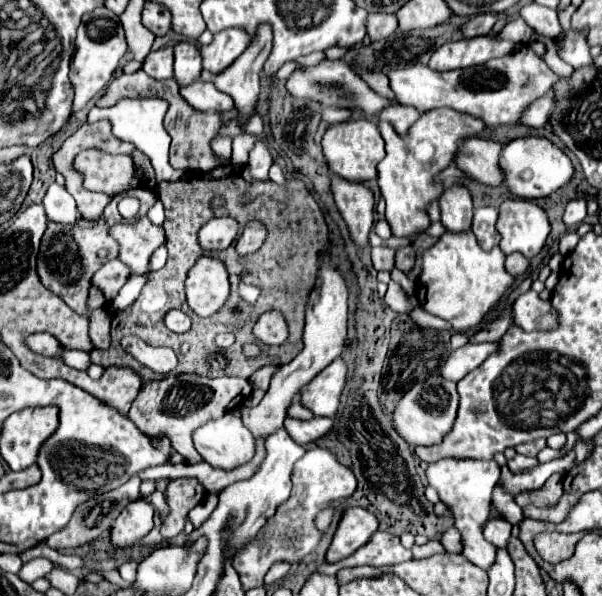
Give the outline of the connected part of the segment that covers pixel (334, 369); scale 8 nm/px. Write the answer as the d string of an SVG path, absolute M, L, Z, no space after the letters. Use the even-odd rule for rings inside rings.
M341 358L333 360L333 364L329 364L325 372L319 372L313 384L309 384L305 392L301 392L299 402L307 410L311 410L313 416L333 416L337 412L339 394L345 384L345 374L347 374L345 362Z

